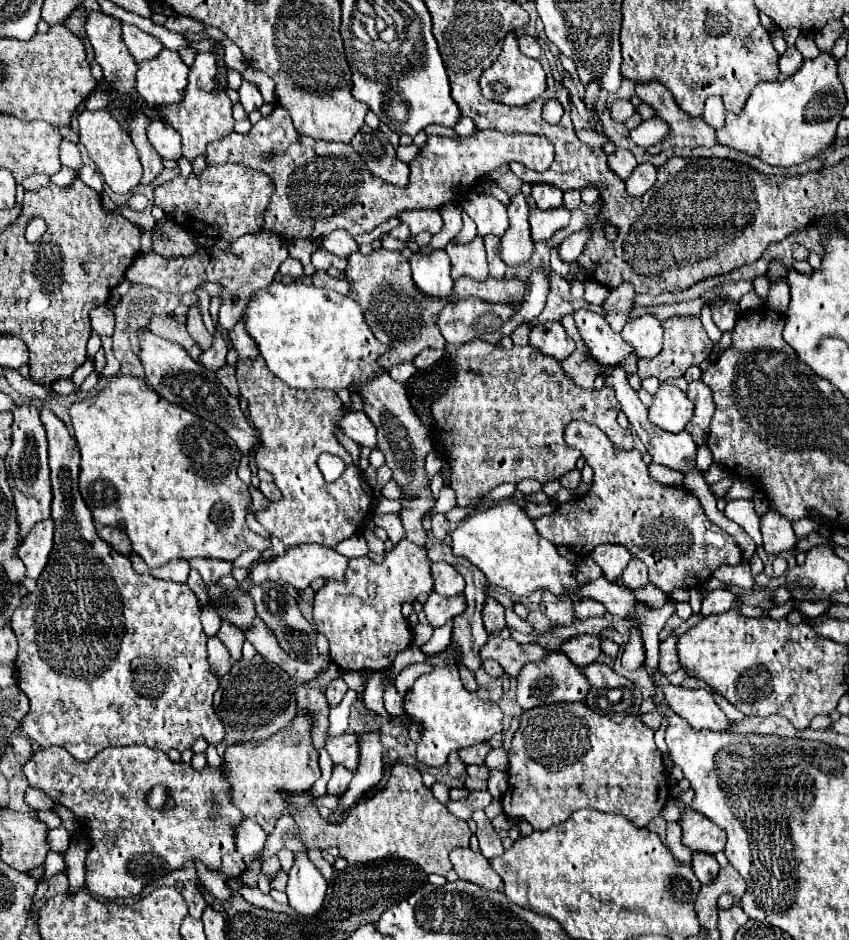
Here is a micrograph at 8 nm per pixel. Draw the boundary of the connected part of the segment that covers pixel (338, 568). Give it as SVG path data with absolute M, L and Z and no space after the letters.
M313 543L313 545L299 545L293 547L285 553L285 557L271 557L267 561L259 561L253 565L251 569L251 581L253 583L263 583L263 581L285 581L289 585L293 585L295 589L305 589L311 585L313 579L323 577L323 579L335 579L341 581L345 577L349 565L349 557L339 555L335 549Z

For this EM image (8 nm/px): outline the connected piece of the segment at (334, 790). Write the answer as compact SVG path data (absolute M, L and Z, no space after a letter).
M333 765L333 775L327 783L327 795L343 795L343 791L347 791L347 783L351 783L353 773L347 771L345 767Z

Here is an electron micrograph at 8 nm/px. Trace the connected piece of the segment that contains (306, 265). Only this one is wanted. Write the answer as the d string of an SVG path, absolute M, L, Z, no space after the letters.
M299 239L299 241L293 241L289 245L289 257L301 261L305 275L313 275L313 271L315 271L311 265L311 255L317 251L317 247L319 245L315 241L309 241L309 239Z

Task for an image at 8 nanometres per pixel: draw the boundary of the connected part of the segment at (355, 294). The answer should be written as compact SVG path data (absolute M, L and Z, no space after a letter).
M381 247L367 257L361 253L353 253L349 257L345 279L351 285L349 297L363 307L365 321L373 329L375 337L383 345L391 345L383 359L379 359L383 367L393 367L403 361L411 361L427 347L445 347L445 339L435 321L447 301L425 299L423 295L419 295L411 281L411 265L399 251L389 251Z

